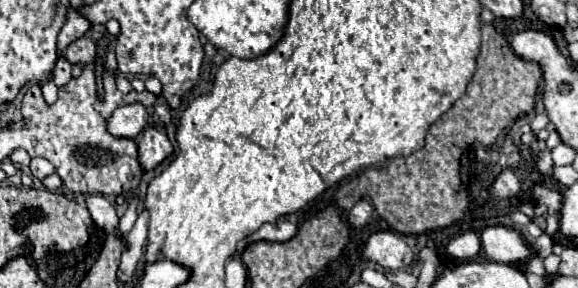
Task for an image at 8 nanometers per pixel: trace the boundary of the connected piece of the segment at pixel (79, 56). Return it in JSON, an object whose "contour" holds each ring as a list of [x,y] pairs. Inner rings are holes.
{"contour":[[[79,37],[77,41],[73,41],[71,45],[67,45],[61,53],[61,57],[65,57],[69,63],[91,63],[95,59],[95,43],[89,37]]]}

